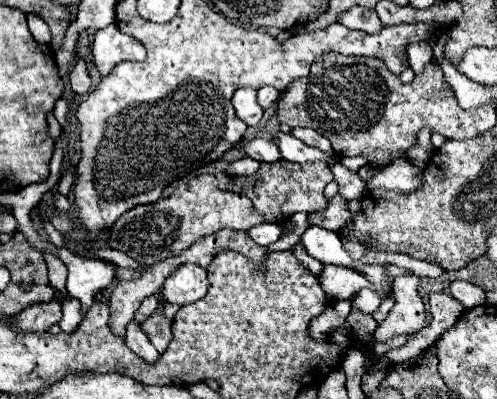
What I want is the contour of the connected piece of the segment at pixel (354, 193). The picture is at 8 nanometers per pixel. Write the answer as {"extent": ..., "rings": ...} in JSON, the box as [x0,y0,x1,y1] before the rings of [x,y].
{"extent":[329,162,365,200],"rings":[[[339,162],[337,164],[329,164],[329,168],[331,168],[331,172],[333,172],[333,176],[337,178],[337,182],[341,184],[341,188],[339,188],[339,194],[341,196],[345,196],[347,200],[351,200],[351,198],[357,198],[357,200],[361,200],[365,194],[365,184],[361,182],[361,178],[355,174],[355,172],[349,172],[345,166],[341,166]]]}

